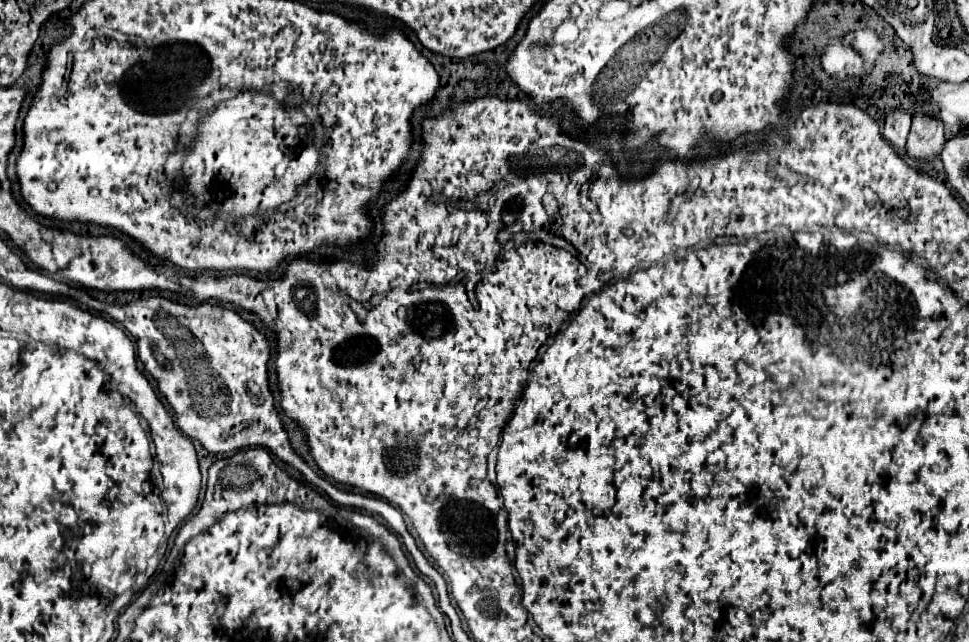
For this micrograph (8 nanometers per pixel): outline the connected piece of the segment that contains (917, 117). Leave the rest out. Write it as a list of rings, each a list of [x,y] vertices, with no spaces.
[[[913,114],[907,142],[909,142],[909,146],[905,146],[905,148],[911,158],[933,160],[935,156],[939,156],[939,152],[943,150],[943,144],[945,144],[941,120],[933,120],[927,114]]]

